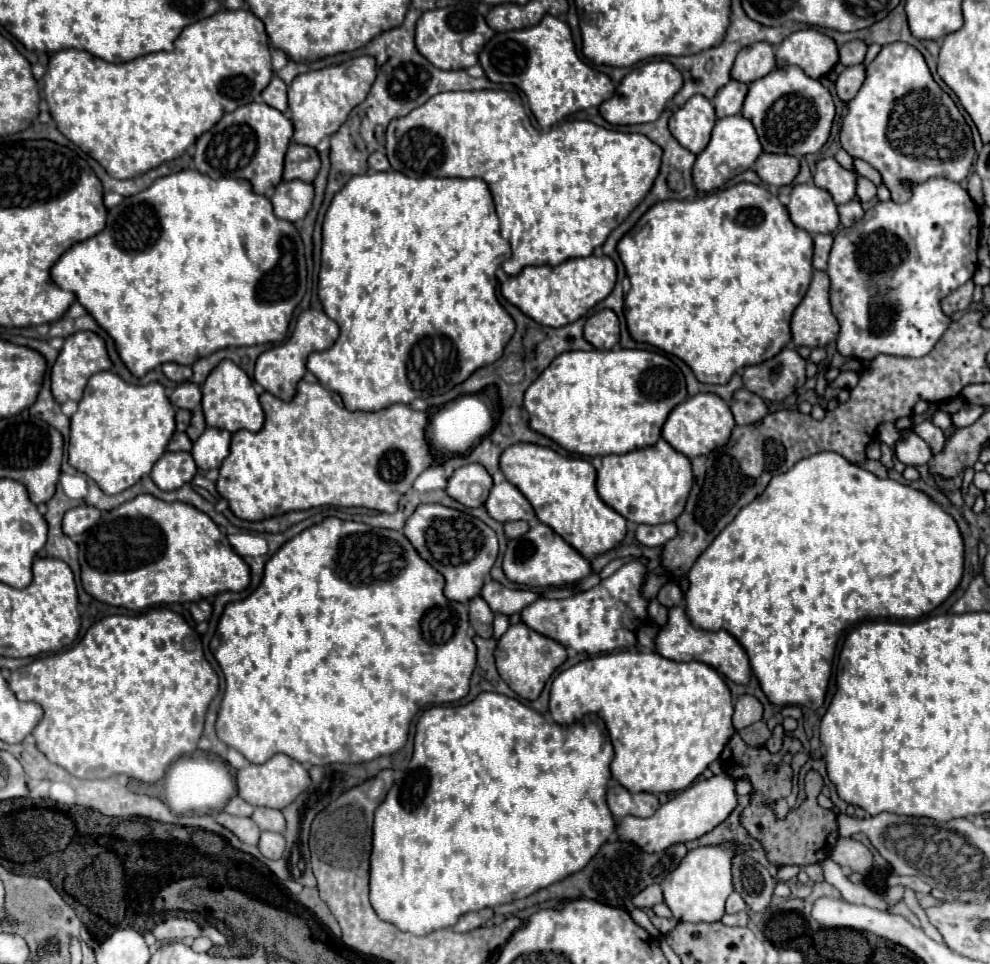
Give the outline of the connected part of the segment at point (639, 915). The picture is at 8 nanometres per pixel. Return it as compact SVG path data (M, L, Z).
M632 909L630 911L630 915L632 915L632 919L640 925L640 927L644 927L650 935L656 935L656 937L660 937L660 931L650 923L650 919L648 919L648 915L642 911L642 909Z

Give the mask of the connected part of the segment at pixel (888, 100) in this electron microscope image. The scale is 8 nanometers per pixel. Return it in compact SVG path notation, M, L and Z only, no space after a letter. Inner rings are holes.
M900 41L884 45L868 65L862 89L848 101L840 143L852 157L864 159L882 175L894 203L910 199L910 191L900 187L902 179L914 183L930 177L962 181L968 177L974 159L972 131L956 103L932 79L922 53Z

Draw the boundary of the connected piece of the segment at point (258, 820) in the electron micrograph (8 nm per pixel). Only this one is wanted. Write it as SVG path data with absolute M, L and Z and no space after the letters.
M256 807L254 813L252 813L252 819L262 831L282 833L284 827L286 827L286 821L284 821L282 813L276 811L276 809L268 809L268 807Z

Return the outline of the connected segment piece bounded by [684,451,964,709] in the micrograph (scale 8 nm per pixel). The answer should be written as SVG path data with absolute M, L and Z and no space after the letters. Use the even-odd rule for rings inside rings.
M822 451L812 457L800 459L790 471L774 477L766 491L756 497L748 507L744 507L730 525L710 543L710 547L696 559L696 563L688 571L688 589L684 593L686 599L686 615L694 627L710 629L710 631L728 631L748 653L752 673L756 675L764 695L770 703L786 707L786 705L802 705L810 709L818 709L824 703L828 679L832 673L832 659L836 651L836 641L846 631L846 627L864 621L864 619L880 619L880 617L896 617L896 619L918 619L932 609L936 609L948 595L958 587L964 571L964 543L958 531L956 521L936 505L928 495L906 487L894 479L878 479L870 471L850 463L836 451Z

